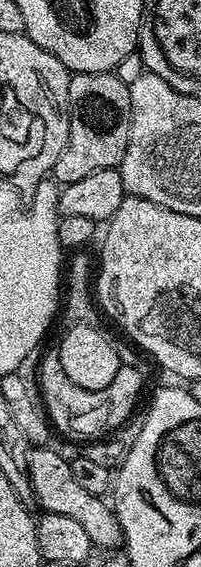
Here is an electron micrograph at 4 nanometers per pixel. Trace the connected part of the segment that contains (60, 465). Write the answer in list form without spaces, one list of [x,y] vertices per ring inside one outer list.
[[[39,445],[28,450],[27,472],[34,502],[39,502],[46,513],[62,513],[64,517],[77,521],[85,529],[85,533],[89,533],[92,545],[122,544],[123,530],[112,504],[104,496],[88,493],[82,485],[77,485],[77,481],[73,481],[70,462],[66,458],[63,460],[53,448],[51,445]]]

